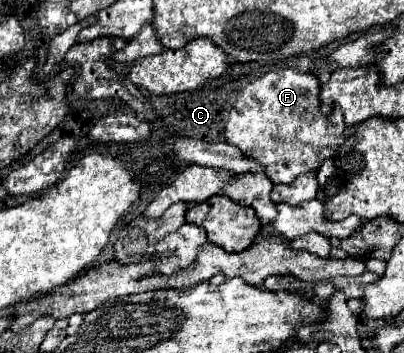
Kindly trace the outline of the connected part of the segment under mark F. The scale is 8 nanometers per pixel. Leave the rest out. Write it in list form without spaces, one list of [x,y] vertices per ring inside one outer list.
[[[286,69],[278,73],[266,73],[254,79],[236,99],[230,109],[230,117],[226,123],[226,141],[230,145],[240,147],[240,151],[262,163],[266,167],[266,175],[272,183],[292,183],[298,175],[306,171],[316,171],[324,159],[336,153],[340,145],[340,135],[346,129],[344,115],[338,105],[332,107],[330,115],[320,111],[320,79],[314,73],[302,73],[296,69]]]

